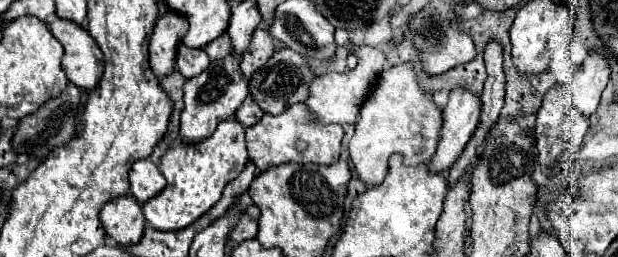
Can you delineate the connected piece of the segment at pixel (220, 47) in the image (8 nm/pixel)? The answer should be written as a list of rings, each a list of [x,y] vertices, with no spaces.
[[[224,32],[222,36],[218,36],[216,40],[212,40],[206,48],[206,54],[214,60],[218,60],[218,58],[224,58],[224,56],[228,56],[228,54],[232,54],[232,44],[230,44],[230,36]]]

